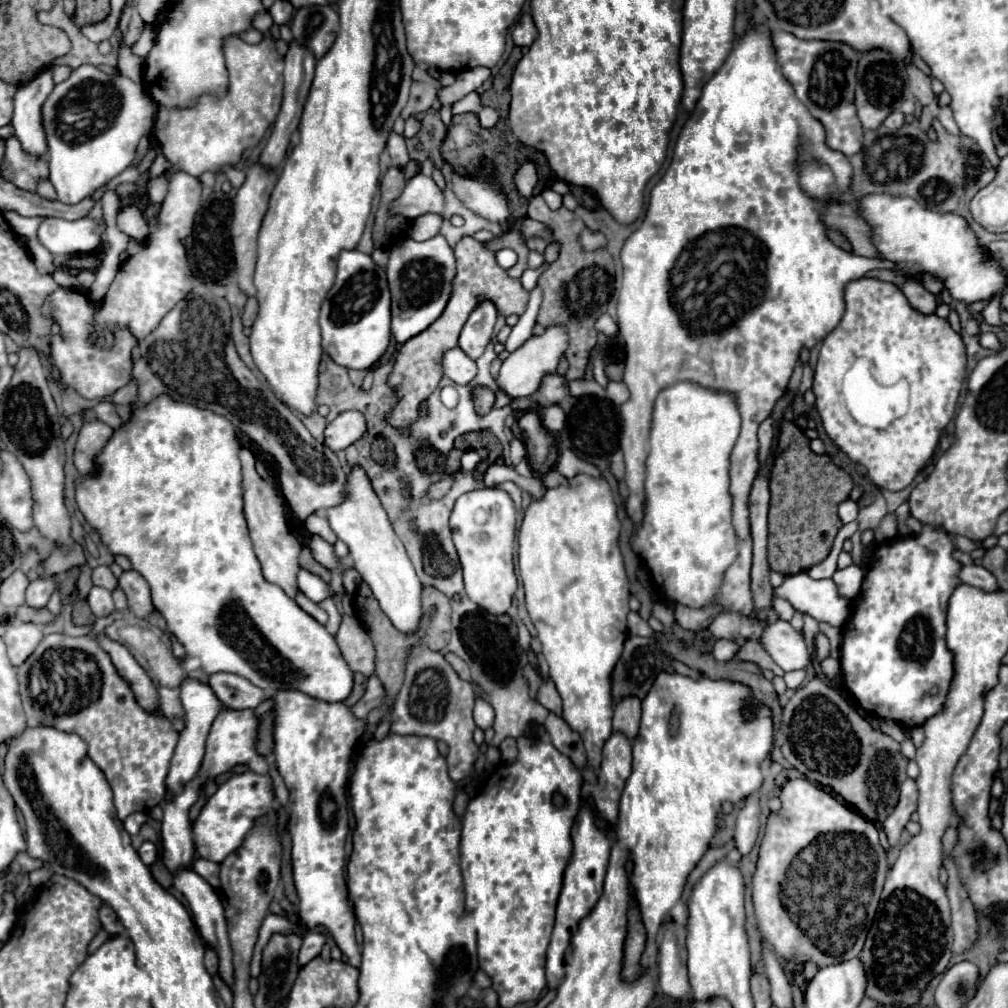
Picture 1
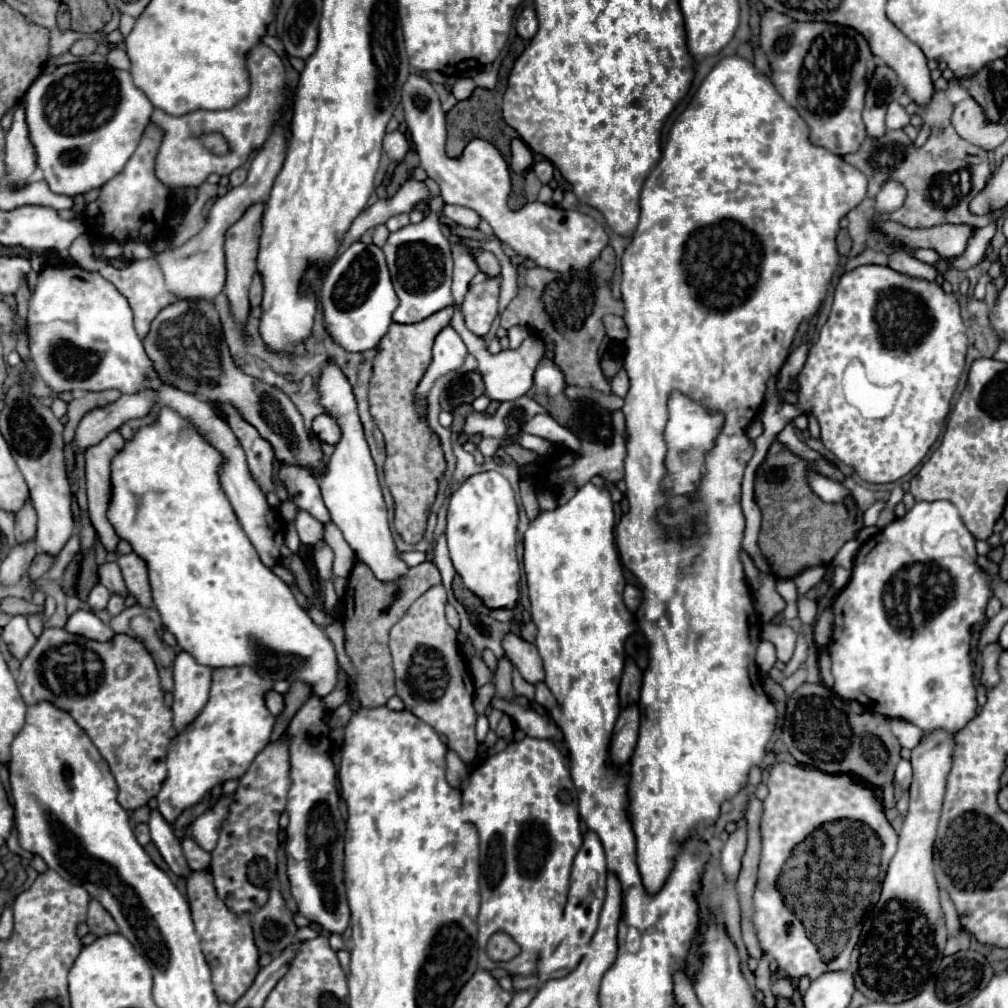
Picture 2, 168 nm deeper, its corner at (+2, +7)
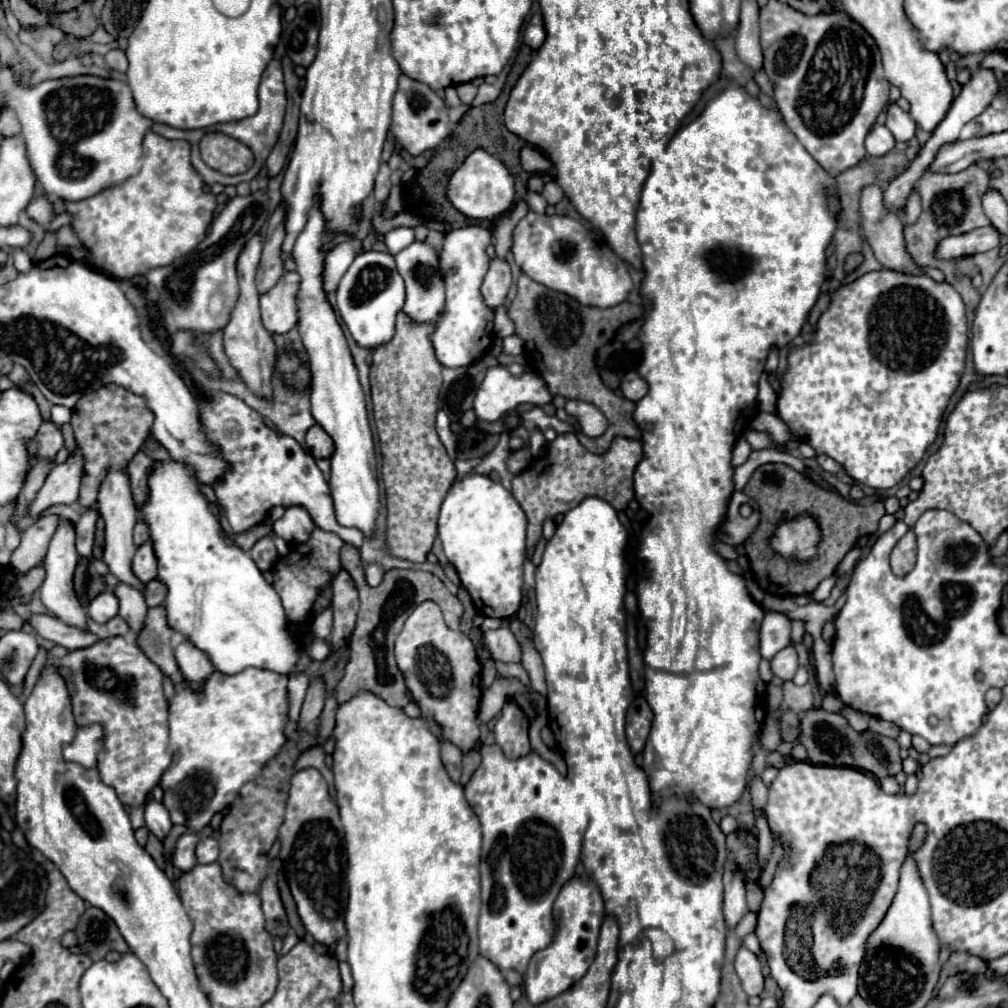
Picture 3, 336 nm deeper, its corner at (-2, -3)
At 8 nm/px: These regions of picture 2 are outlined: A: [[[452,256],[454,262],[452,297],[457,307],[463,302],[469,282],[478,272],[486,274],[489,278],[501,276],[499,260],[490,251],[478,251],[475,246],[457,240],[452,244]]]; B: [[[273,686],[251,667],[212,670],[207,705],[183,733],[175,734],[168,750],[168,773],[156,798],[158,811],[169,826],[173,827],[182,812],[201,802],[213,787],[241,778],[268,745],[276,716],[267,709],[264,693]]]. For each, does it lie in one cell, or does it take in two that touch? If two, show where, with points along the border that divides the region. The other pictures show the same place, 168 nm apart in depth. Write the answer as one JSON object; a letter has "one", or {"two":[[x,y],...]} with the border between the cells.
{"A":{"two":[[469,246],[467,248],[468,252],[474,259],[474,263],[479,271]]},"B":"one"}

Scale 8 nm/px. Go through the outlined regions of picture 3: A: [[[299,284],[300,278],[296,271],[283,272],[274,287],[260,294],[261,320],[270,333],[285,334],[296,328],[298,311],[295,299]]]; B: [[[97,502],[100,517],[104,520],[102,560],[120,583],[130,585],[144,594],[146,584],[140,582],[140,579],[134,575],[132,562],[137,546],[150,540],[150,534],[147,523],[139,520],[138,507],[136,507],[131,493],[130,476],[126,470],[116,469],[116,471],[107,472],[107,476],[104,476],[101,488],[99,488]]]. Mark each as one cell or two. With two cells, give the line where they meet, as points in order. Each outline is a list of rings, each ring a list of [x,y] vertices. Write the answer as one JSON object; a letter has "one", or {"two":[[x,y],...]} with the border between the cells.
{"A":"one","B":{"two":[[138,519],[133,528],[133,542],[136,546]]}}

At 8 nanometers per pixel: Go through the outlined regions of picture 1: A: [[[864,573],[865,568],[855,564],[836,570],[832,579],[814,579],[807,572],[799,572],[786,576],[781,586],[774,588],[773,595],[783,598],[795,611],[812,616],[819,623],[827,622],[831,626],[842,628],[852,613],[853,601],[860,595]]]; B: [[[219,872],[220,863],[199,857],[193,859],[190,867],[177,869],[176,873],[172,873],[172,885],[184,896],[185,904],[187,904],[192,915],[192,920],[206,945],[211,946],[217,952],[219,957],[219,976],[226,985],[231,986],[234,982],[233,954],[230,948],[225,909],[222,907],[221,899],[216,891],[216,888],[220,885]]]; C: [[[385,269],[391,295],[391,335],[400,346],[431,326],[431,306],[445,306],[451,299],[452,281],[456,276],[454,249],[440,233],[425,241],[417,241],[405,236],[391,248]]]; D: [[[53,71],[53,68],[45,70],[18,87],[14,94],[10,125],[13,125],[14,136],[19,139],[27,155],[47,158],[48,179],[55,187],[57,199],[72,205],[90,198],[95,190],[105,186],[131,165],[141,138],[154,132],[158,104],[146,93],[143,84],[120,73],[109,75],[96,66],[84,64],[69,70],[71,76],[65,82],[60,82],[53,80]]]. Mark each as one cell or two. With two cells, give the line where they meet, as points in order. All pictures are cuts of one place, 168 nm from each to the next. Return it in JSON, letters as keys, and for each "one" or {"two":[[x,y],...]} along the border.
{"A":{"two":[[832,578],[838,592],[852,602]]},"B":{"two":[[191,866],[198,875],[215,889]]},"C":"one","D":{"two":[[57,81],[40,107],[41,126],[44,130],[47,146],[46,156]]}}

